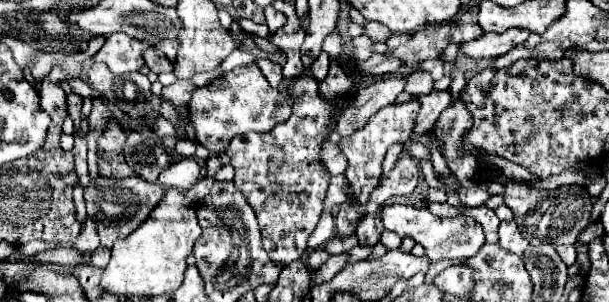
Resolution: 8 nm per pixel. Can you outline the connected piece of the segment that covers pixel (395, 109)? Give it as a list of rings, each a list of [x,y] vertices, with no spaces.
[[[415,98],[413,100],[407,100],[407,102],[401,102],[401,104],[385,106],[377,114],[373,114],[369,118],[369,122],[365,124],[365,128],[357,130],[355,134],[351,134],[347,138],[341,138],[339,148],[341,148],[341,152],[347,158],[345,176],[349,180],[349,184],[351,184],[351,188],[353,188],[353,196],[359,202],[367,202],[369,194],[379,186],[381,164],[383,164],[383,158],[385,158],[387,148],[391,144],[395,144],[395,142],[409,140],[409,136],[413,134],[415,122],[417,122],[417,116],[419,116],[419,110],[421,110],[421,104]]]

